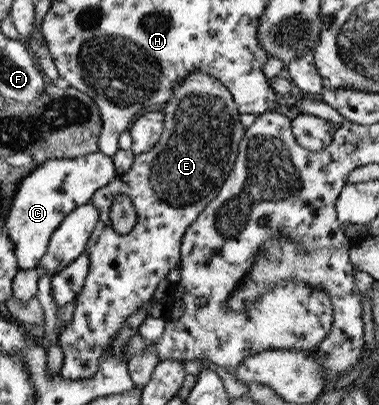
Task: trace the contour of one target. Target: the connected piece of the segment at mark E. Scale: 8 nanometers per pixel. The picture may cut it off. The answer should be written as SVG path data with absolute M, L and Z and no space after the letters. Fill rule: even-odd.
M206 72L188 74L174 89L172 98L161 110L163 114L162 134L155 146L132 159L128 169L117 173L116 177L101 190L94 191L89 202L98 212L98 221L90 231L86 241L84 254L88 256L88 271L80 291L75 296L76 305L68 325L57 336L58 345L62 349L62 366L58 373L61 378L77 380L87 378L96 371L98 357L110 345L112 337L118 335L122 321L132 315L140 305L152 297L156 284L166 278L170 269L180 268L180 243L186 228L206 207L219 187L228 177L237 155L237 144L244 136L244 127L238 121L238 111L227 88ZM114 195L128 195L130 203L136 211L136 222L126 234L118 234L112 230L108 220L108 209Z

